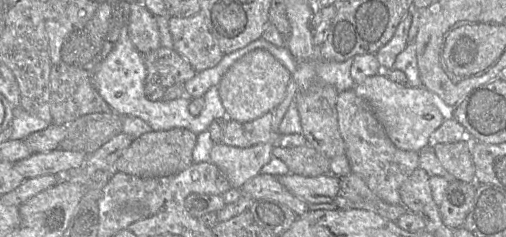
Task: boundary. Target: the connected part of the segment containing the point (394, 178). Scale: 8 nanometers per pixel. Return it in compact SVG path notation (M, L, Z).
M354 89L338 94L336 110L340 134L345 144L345 156L352 173L360 176L369 189L384 202L401 204L399 188L419 167L419 153L397 148L385 133L370 105Z

